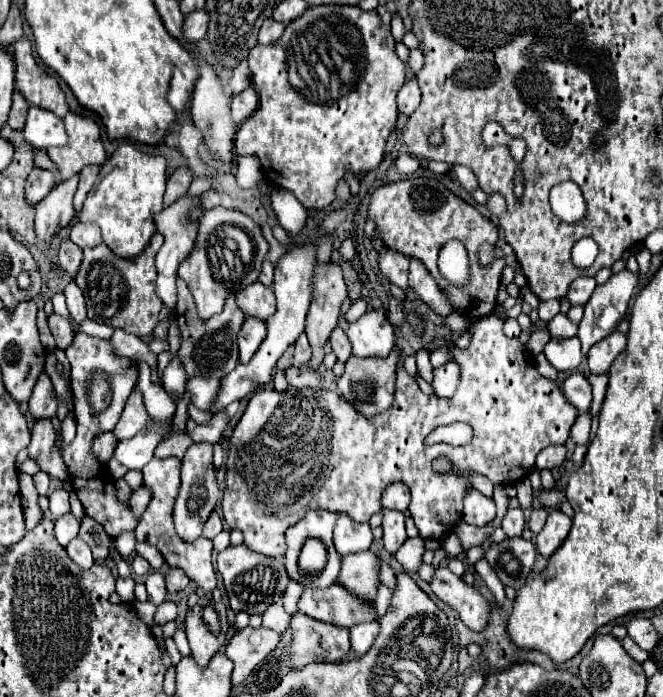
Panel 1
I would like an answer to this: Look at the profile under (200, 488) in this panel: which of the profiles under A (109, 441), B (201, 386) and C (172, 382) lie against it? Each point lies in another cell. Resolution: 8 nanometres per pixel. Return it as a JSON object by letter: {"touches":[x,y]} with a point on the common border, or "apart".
{"A":"apart","B":"apart","C":"apart"}

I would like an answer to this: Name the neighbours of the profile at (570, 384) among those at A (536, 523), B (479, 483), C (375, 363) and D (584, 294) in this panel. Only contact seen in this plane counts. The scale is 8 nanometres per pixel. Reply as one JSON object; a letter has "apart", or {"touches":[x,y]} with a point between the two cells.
{"A":"apart","B":"apart","C":"apart","D":"apart"}

